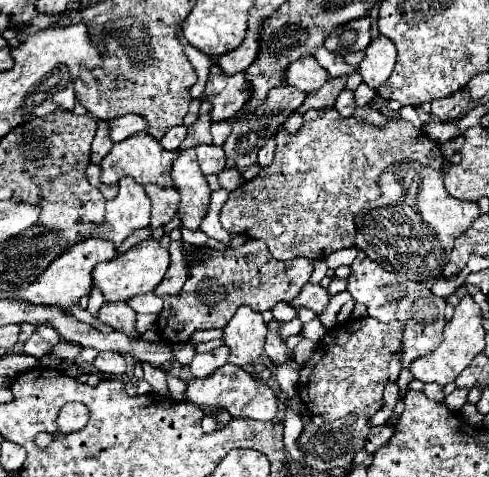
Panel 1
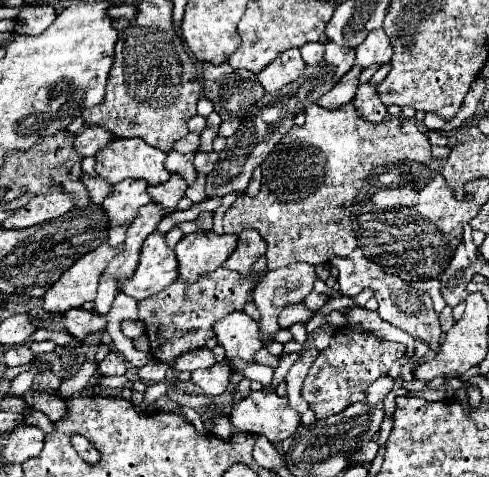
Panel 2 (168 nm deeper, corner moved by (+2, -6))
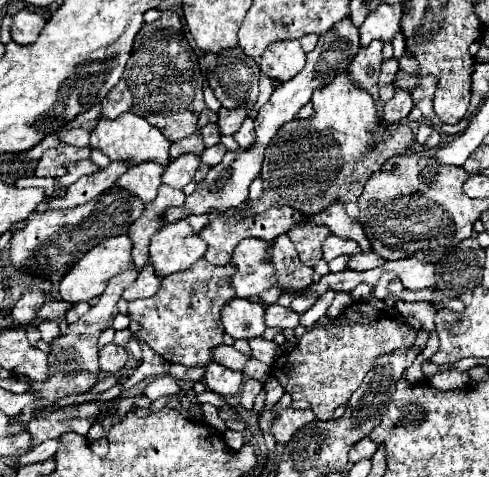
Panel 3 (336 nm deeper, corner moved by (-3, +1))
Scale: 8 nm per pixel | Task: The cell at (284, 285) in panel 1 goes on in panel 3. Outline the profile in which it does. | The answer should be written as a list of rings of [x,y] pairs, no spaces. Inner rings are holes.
[[[200,258],[192,268],[176,272],[176,276],[166,276],[154,296],[128,302],[128,318],[142,326],[136,332],[136,340],[148,344],[168,362],[206,368],[214,360],[212,350],[218,348],[224,338],[220,310],[236,296],[230,284],[232,272],[234,268],[230,264],[212,266],[206,258]]]

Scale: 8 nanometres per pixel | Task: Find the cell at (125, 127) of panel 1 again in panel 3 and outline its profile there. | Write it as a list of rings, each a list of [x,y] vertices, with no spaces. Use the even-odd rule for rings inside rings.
[[[74,128],[74,130],[60,130],[58,138],[64,144],[74,144],[74,146],[88,146],[88,138],[90,138],[90,130],[86,128]]]

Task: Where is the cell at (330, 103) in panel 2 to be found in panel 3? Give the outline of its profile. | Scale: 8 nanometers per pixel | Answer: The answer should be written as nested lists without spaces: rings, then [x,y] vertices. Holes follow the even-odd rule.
[[[372,40],[368,46],[362,46],[358,50],[358,54],[354,56],[352,64],[350,64],[350,76],[352,80],[356,80],[356,84],[360,84],[360,88],[364,88],[368,94],[374,96],[374,100],[380,98],[378,94],[378,74],[380,74],[380,66],[382,66],[382,40]]]

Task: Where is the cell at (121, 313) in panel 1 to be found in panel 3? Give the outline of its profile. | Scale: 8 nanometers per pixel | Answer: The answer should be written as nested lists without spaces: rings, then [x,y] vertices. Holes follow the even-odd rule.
[[[50,300],[50,302],[44,302],[38,310],[38,318],[40,320],[56,320],[56,318],[64,318],[66,310],[70,308],[72,304],[64,304],[64,302],[56,302],[56,300]]]

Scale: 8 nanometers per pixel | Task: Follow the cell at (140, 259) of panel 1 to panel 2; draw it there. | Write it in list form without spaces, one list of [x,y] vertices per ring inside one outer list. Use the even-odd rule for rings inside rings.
[[[153,231],[141,247],[141,259],[129,279],[119,281],[119,291],[141,301],[171,285],[177,279],[177,259],[167,247],[165,235]]]

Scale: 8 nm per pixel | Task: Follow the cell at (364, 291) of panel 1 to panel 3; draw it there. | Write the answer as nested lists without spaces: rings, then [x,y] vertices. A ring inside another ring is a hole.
[[[328,236],[322,242],[322,258],[330,262],[340,254],[358,254],[358,244],[352,240],[340,240],[338,236]]]

